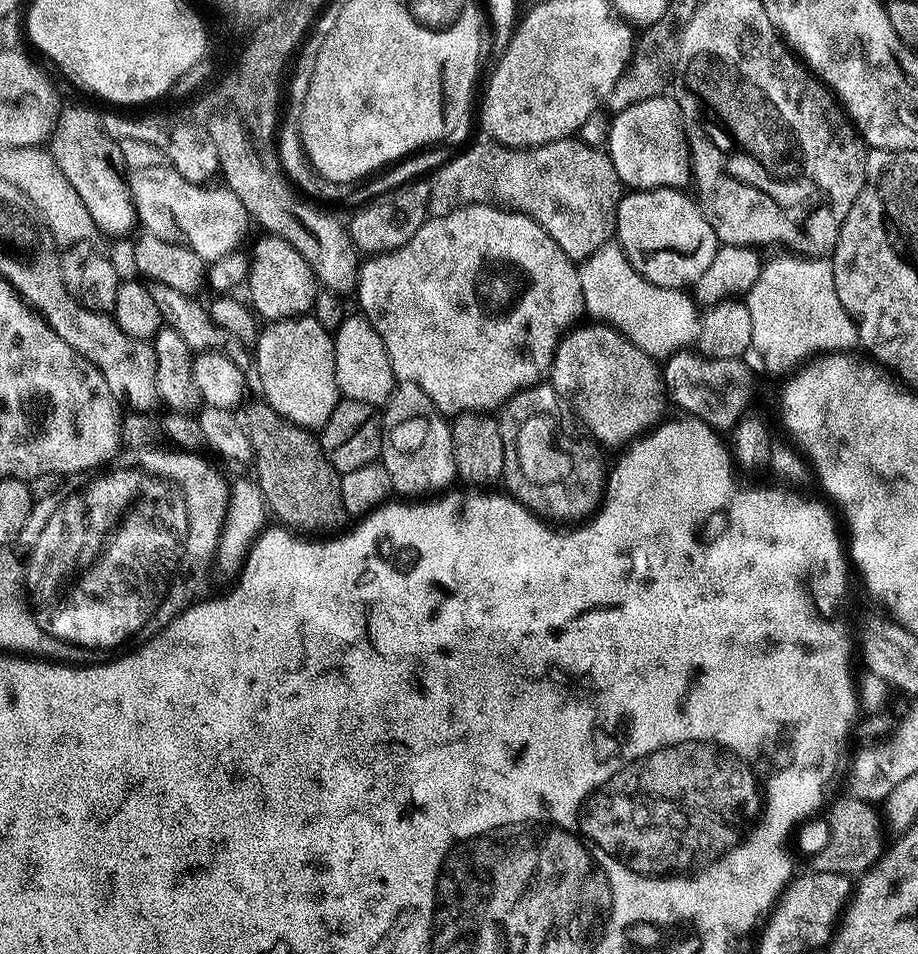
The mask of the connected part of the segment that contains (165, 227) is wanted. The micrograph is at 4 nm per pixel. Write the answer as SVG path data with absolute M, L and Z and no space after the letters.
M171 166L135 169L127 177L128 193L136 211L139 227L154 238L162 238L178 246L186 246L206 262L221 260L237 251L244 240L244 231L250 228L248 211L229 188L216 189L191 184Z

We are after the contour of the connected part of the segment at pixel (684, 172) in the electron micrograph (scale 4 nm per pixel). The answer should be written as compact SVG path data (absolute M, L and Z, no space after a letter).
M671 95L646 98L646 102L634 102L634 106L626 106L626 110L615 113L608 126L606 151L625 189L684 190L692 180L692 160L688 154L688 139L684 136L684 122L678 102Z

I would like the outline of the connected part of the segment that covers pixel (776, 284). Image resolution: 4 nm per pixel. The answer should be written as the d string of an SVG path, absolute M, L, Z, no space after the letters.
M799 254L780 255L784 256L776 256L765 263L758 274L758 282L754 282L746 294L752 347L762 354L765 369L769 373L788 374L816 358L812 356L819 352L844 354L855 349L860 342L858 330L842 302L838 302L831 259Z

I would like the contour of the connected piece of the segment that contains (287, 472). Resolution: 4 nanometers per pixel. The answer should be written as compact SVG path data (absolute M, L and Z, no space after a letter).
M263 399L256 401L243 409L242 423L250 438L252 455L254 457L254 469L256 478L254 484L260 490L260 495L266 505L267 511L277 516L281 525L292 530L299 530L304 534L316 534L319 528L339 529L340 523L346 520L342 494L340 493L340 476L336 469L330 466L326 454L320 448L320 441L309 429L294 426L288 420L280 419L280 415L273 410Z

